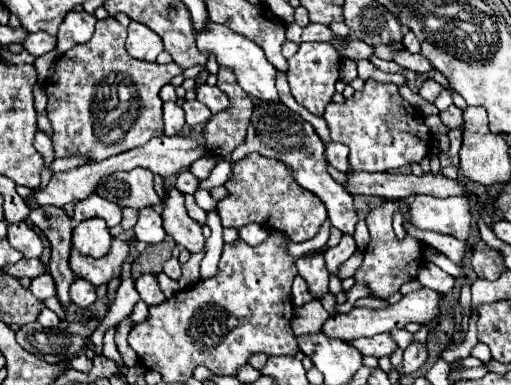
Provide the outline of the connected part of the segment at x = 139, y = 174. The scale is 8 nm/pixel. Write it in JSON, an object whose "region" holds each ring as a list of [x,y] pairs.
{"region":[[[140,167],[104,177],[100,185],[96,185],[96,193],[120,207],[132,209],[144,209],[160,203],[160,197],[152,187],[152,173]]]}

